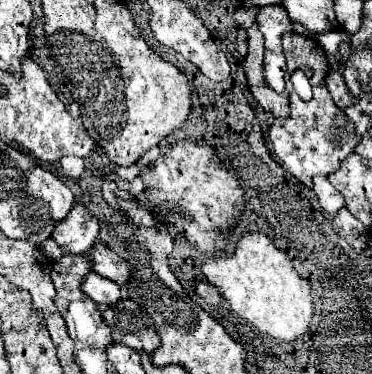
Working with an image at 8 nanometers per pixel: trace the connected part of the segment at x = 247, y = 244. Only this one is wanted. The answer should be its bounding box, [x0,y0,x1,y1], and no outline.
[203,233,313,343]

